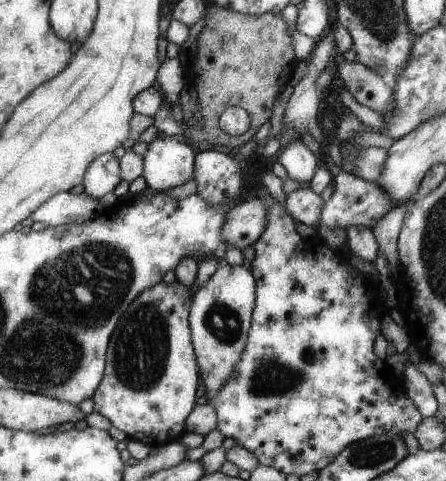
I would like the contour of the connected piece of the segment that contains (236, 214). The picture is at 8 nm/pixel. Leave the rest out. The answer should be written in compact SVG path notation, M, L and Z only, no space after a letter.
M243 198L226 213L221 225L221 234L226 245L239 248L251 246L265 226L264 203L257 198Z

